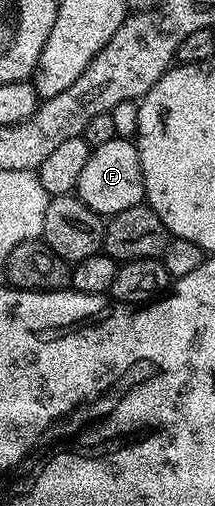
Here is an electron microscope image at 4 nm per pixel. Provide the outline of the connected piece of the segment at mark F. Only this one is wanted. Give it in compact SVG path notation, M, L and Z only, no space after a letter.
M115 138L92 148L87 157L87 165L83 165L79 173L75 194L83 201L83 205L102 217L123 213L123 209L142 206L145 186L136 142L132 138Z

